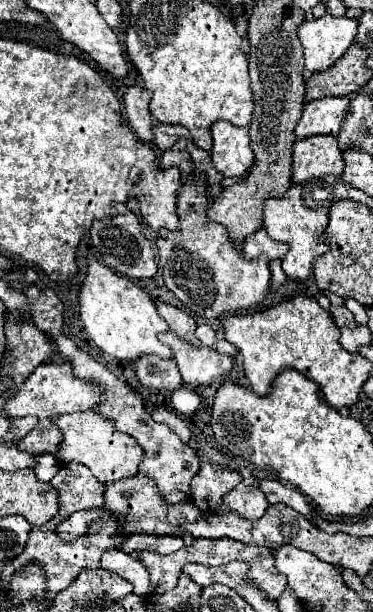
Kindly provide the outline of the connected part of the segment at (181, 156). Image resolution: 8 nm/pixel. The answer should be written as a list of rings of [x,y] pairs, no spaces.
[[[178,139],[178,143],[166,151],[162,155],[162,163],[160,163],[162,169],[168,169],[168,167],[178,167],[180,173],[182,173],[182,181],[186,181],[192,173],[192,161],[190,161],[190,155],[186,151],[186,139]]]

